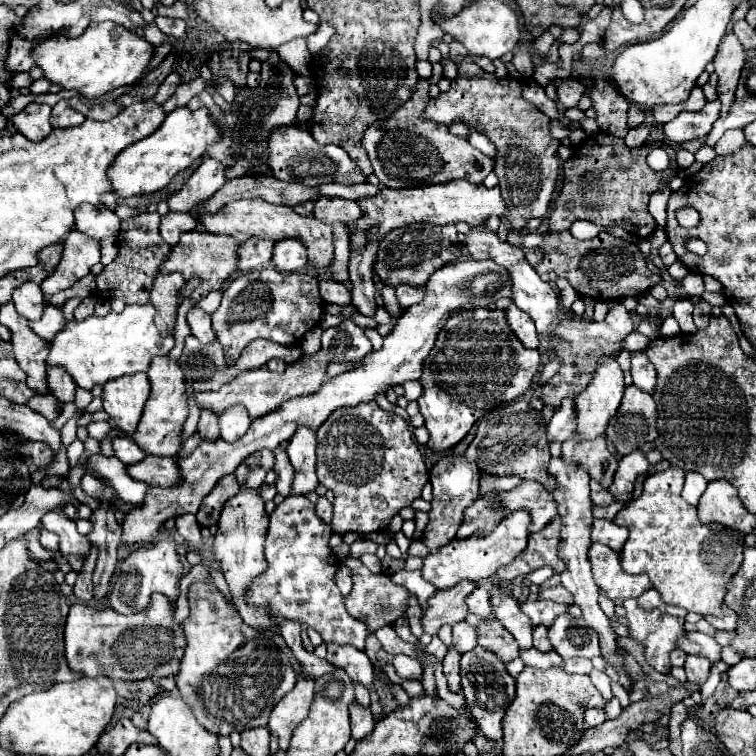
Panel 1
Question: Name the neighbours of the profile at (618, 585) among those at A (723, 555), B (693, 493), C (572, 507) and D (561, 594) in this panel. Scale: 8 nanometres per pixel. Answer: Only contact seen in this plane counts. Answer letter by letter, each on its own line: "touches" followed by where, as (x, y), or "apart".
A: touches (634, 574)
B: apart
C: touches (591, 568)
D: apart

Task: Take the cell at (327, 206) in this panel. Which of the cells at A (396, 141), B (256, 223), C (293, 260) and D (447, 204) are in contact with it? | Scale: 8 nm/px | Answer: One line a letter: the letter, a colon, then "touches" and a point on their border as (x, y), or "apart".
A: apart
B: touches (322, 220)
C: apart
D: touches (361, 211)

